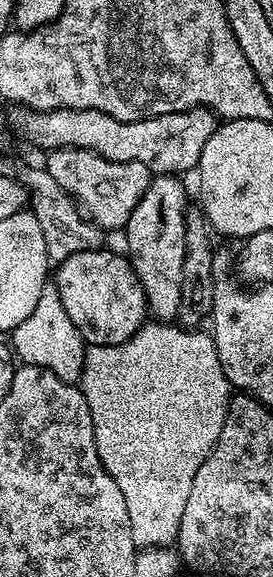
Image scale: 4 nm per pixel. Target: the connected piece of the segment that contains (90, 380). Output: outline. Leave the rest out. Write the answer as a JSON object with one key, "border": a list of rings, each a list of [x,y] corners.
{"border":[[[147,323],[124,343],[115,345],[92,345],[84,355],[84,367],[80,378],[80,388],[88,403],[88,411],[92,415],[94,442],[100,455],[100,463],[106,473],[116,479],[116,487],[120,487],[124,495],[124,504],[128,506],[128,519],[132,523],[132,539],[135,546],[151,549],[157,545],[173,546],[178,540],[180,518],[184,515],[184,507],[188,504],[188,494],[192,492],[192,479],[196,479],[196,471],[200,471],[200,463],[212,451],[216,439],[220,439],[220,431],[224,427],[226,412],[230,406],[232,386],[224,375],[224,367],[220,367],[220,355],[216,355],[216,343],[209,332],[198,333],[197,328],[184,329],[177,323]]]}

